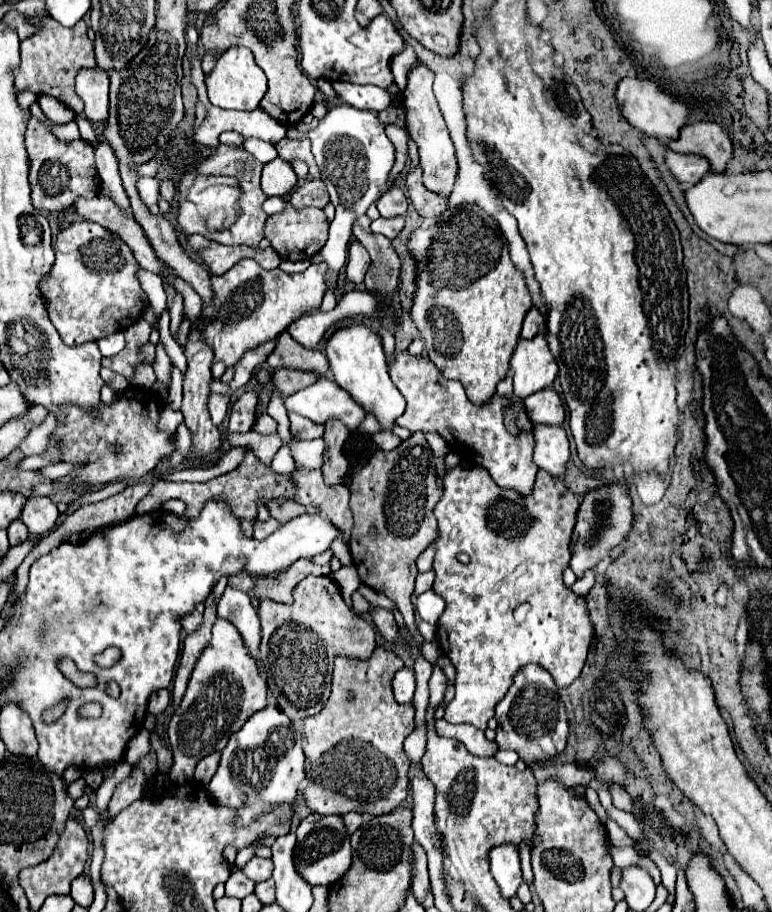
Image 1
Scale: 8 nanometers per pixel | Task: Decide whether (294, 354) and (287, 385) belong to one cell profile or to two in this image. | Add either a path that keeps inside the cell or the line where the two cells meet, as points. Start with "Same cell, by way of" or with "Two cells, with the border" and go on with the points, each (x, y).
Two cells, with the border (272, 371), (279, 368), (299, 369), (302, 371), (316, 372), (320, 377)

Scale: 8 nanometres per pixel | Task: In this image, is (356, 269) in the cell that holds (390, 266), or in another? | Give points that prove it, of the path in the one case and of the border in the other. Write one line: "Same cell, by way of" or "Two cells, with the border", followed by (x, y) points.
Two cells, with the border (354, 239), (363, 245), (371, 259), (371, 265), (366, 273), (363, 284)

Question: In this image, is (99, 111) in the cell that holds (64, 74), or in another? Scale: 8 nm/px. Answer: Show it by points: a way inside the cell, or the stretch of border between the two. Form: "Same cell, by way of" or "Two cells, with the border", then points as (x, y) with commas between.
Two cells, with the border (83, 114), (84, 104), (82, 98), (76, 93), (75, 78), (76, 75), (79, 73), (80, 69), (94, 68), (97, 66)

